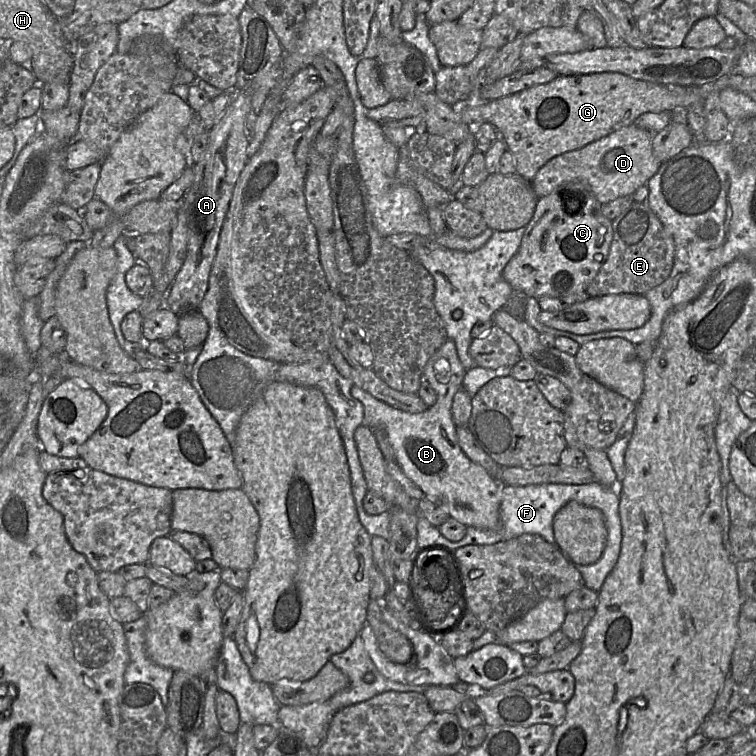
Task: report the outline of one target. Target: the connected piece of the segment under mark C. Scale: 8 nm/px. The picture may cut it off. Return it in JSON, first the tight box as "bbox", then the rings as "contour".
{"bbox":[502,188,613,299],"contour":[[[570,188],[570,191],[571,190],[576,190],[579,196],[580,193],[582,193],[582,199],[581,197],[561,197],[563,194],[559,194],[559,191],[553,192],[545,197],[538,199],[533,216],[525,226],[519,249],[506,264],[502,272],[504,280],[511,286],[513,291],[521,292],[527,297],[533,297],[536,299],[539,299],[540,297],[563,298],[575,293],[580,293],[582,291],[586,292],[587,285],[597,275],[603,261],[609,253],[610,245],[613,238],[612,220],[609,220],[602,215],[602,207],[599,205],[599,202],[593,196],[591,191],[582,190],[581,188]]]}

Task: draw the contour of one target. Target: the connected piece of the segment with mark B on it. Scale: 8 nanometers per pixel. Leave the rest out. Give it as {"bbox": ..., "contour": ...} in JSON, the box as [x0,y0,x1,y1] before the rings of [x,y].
{"bbox":[350,338,506,530],"contour":[[[447,338],[430,357],[423,370],[422,377],[429,382],[437,395],[435,404],[425,411],[402,411],[376,399],[355,385],[350,393],[363,405],[363,424],[370,429],[385,429],[397,464],[423,491],[425,497],[441,504],[448,510],[450,517],[467,527],[498,530],[501,524],[502,488],[506,484],[492,478],[482,466],[467,457],[459,446],[456,425],[452,418],[453,397],[462,388],[465,372],[457,355],[455,343]]]}

